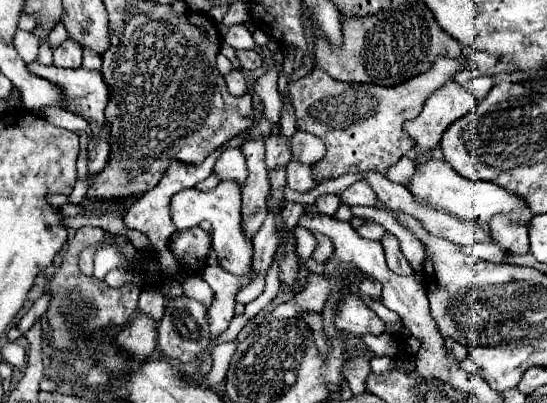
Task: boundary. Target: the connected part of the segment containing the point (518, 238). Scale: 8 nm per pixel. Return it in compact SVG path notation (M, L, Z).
M490 220L490 234L502 246L508 246L512 254L528 254L528 230L524 224L514 224L510 220Z

